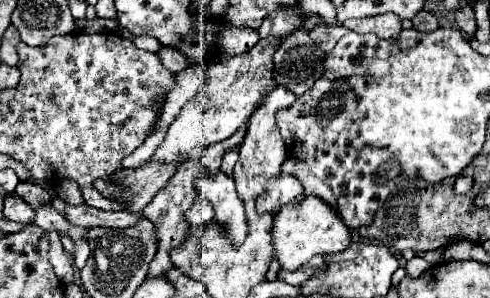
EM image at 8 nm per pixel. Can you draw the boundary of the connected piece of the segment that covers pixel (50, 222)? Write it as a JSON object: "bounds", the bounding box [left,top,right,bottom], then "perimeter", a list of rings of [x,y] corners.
{"bounds":[35,207,73,235],"perimeter":[[[53,207],[39,209],[35,215],[35,223],[39,223],[39,227],[45,227],[47,231],[57,231],[59,235],[69,235],[69,229],[73,227],[73,223],[69,223]]]}

